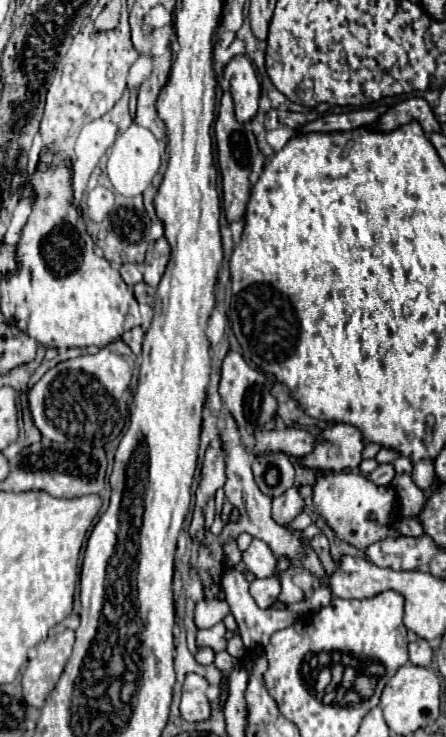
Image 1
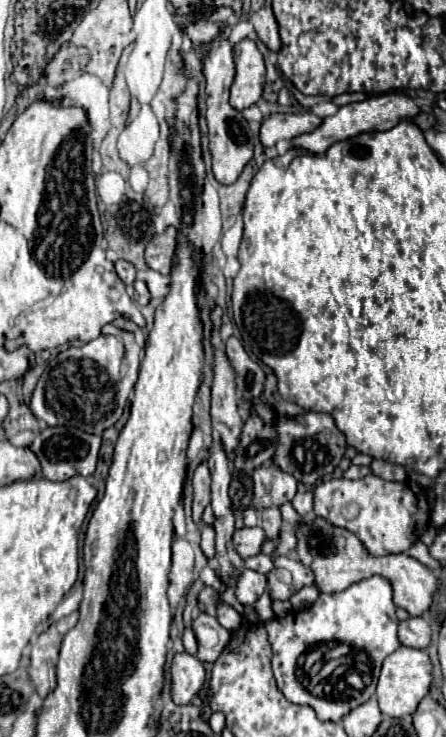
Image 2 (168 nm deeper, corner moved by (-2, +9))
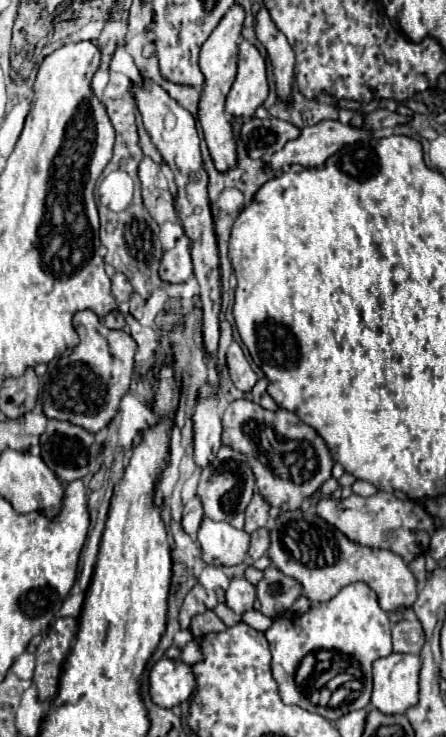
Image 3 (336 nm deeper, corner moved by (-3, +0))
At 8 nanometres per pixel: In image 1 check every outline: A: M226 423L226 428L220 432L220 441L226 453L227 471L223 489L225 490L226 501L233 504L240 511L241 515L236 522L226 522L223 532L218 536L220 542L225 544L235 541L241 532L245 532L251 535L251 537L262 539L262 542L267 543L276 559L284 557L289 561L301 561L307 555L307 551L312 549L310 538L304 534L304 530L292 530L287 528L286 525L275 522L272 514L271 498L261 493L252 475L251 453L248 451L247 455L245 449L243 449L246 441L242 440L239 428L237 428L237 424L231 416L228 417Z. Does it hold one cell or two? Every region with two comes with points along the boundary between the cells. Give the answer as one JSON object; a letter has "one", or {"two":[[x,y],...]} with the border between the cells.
{"A":"one"}

